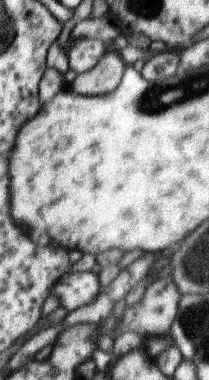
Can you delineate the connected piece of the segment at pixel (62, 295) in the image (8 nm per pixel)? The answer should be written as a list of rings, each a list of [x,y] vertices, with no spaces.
[[[92,272],[68,273],[54,286],[52,295],[60,300],[60,305],[69,312],[93,302],[100,290],[98,276]]]

